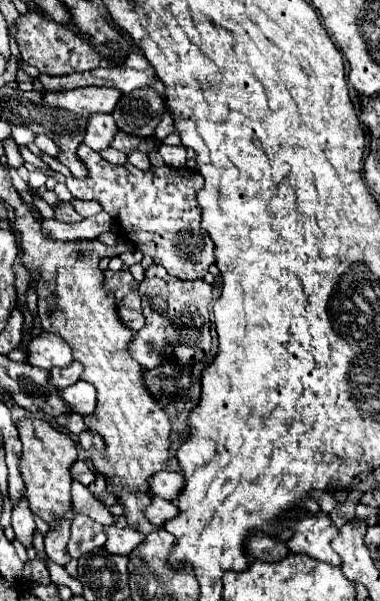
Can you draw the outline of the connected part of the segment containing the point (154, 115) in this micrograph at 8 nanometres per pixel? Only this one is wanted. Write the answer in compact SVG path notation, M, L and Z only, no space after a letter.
M144 87L122 95L112 111L112 117L120 131L134 137L152 137L162 113L164 99L156 91L150 91L150 87Z

